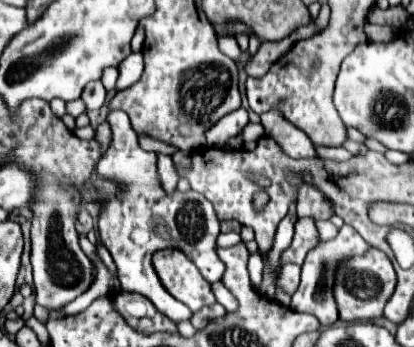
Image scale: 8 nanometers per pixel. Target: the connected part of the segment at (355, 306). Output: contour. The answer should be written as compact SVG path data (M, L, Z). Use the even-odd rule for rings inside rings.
M370 250L366 256L350 258L342 264L342 270L338 270L336 278L336 304L340 312L340 320L344 322L368 322L374 318L382 318L384 306L394 294L396 288L396 272L388 256L380 250Z

